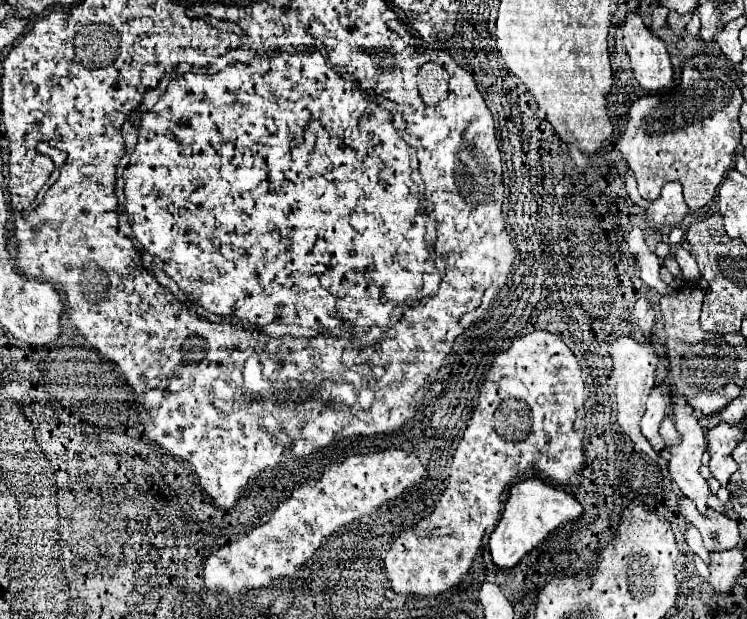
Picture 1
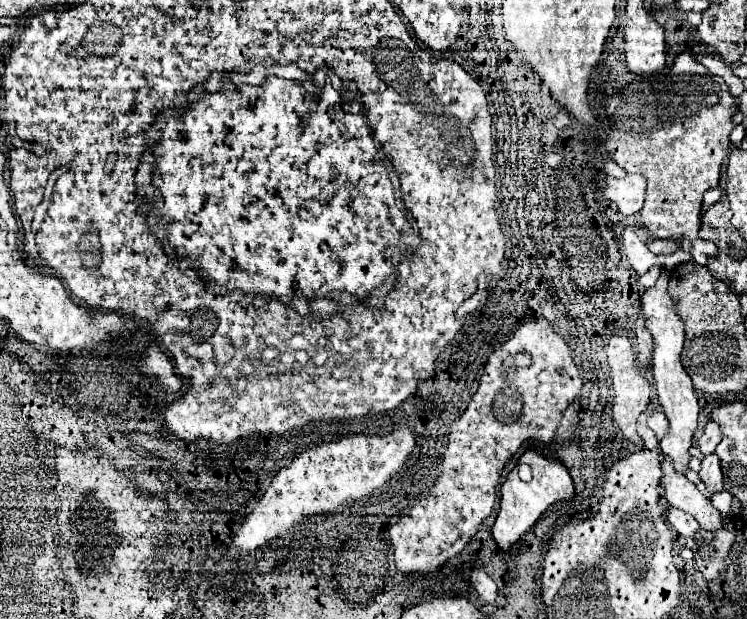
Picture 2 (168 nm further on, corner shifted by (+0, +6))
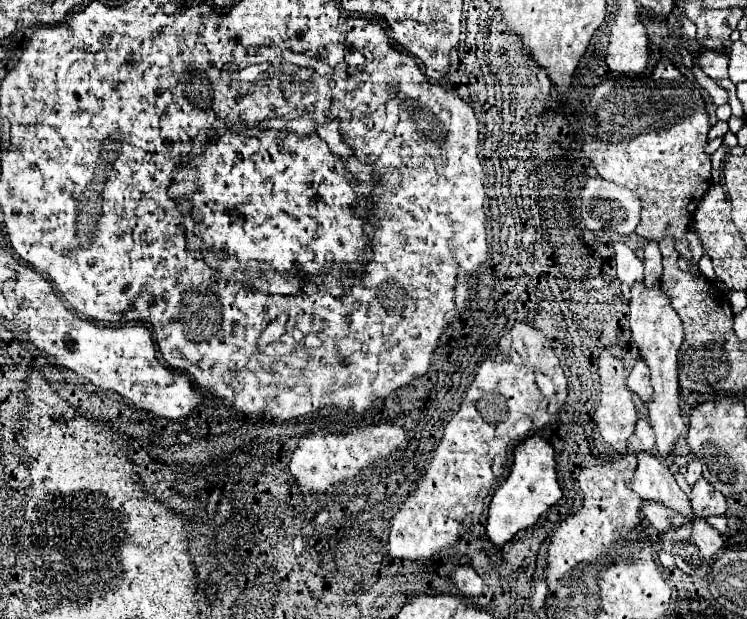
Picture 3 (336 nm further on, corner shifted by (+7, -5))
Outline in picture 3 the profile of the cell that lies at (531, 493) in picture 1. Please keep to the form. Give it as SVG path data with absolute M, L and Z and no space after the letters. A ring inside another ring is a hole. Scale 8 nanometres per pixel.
M534 435L520 443L514 451L514 465L508 475L508 479L496 489L490 509L488 509L488 521L486 521L486 535L496 545L502 547L508 543L520 529L532 527L538 517L556 505L562 499L562 489L556 481L556 461L554 461L554 449L550 443L546 443L542 437Z

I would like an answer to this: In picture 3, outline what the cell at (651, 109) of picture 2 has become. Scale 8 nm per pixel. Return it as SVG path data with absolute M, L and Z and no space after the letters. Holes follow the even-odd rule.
M660 61L650 77L638 75L632 79L612 79L596 85L594 99L586 107L582 147L600 177L618 185L626 185L642 199L642 215L635 232L644 241L662 241L662 237L674 239L676 251L688 259L690 273L698 277L702 277L704 273L696 263L692 263L686 231L690 229L696 207L710 187L710 155L706 155L704 151L708 131L710 119L700 89L690 87L690 81L670 61Z

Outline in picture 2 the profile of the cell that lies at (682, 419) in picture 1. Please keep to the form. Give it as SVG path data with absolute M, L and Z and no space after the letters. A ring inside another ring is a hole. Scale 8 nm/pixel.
M661 274L657 284L641 296L641 308L645 316L645 326L653 334L655 340L655 350L653 350L653 380L655 380L655 390L657 390L657 400L659 400L659 410L667 416L669 420L669 432L659 440L659 450L667 456L673 458L675 468L679 468L681 474L689 468L689 448L693 446L693 434L697 430L697 420L699 420L699 402L693 390L693 382L689 374L685 372L681 364L681 350L683 350L683 340L685 340L685 328L683 320L675 312L675 302L667 294L667 276Z

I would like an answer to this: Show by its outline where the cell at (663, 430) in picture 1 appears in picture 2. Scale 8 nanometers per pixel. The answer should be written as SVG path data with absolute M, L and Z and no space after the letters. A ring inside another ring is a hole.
M653 412L653 414L649 416L649 420L647 420L647 426L655 432L657 438L661 438L663 434L667 434L667 428L669 428L667 418L663 416L663 412Z

